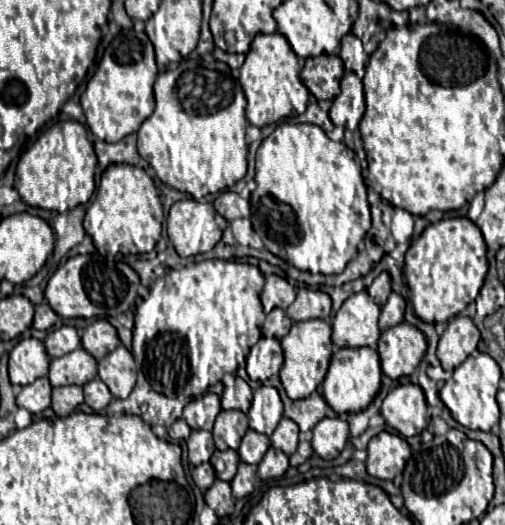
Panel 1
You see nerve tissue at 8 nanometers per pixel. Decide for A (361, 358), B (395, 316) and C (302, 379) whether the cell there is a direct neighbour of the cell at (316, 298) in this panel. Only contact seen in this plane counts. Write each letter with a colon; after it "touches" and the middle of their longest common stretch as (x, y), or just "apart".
A: apart
B: apart
C: touches (311, 319)

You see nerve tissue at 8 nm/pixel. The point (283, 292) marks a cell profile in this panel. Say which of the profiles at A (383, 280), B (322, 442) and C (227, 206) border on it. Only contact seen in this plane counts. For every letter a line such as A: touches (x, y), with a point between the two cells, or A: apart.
A: apart
B: apart
C: apart

